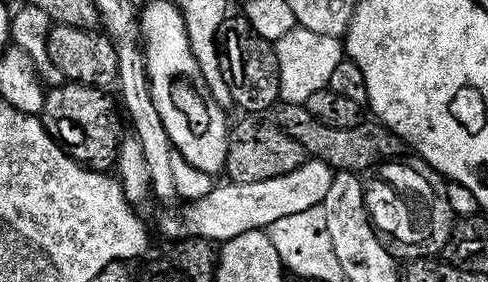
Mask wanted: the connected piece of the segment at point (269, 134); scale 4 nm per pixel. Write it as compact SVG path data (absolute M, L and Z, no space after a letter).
M269 118L243 119L237 125L234 123L229 133L229 153L224 171L232 183L267 182L267 178L279 178L305 164L304 143L296 140L293 133L286 132L280 123L265 120Z

